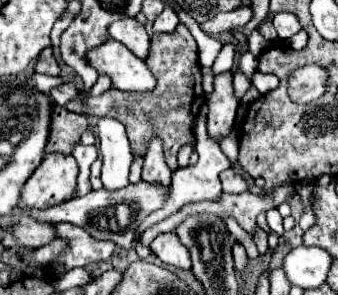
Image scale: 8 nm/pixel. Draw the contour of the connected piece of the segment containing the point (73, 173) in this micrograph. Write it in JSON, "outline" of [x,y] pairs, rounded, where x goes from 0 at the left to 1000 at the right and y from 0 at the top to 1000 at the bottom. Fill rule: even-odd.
{"outline":[[[133,522],[62,644],[68,698],[145,705],[204,678],[228,637],[228,590],[228,549],[210,522]]]}

